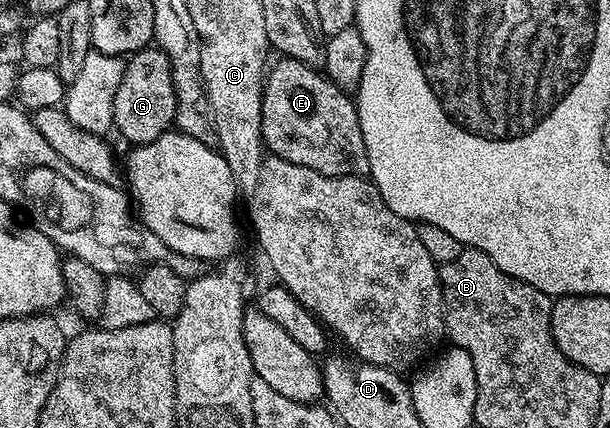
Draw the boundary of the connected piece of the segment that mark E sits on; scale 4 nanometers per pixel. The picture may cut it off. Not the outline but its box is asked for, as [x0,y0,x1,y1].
[262,56,370,177]

